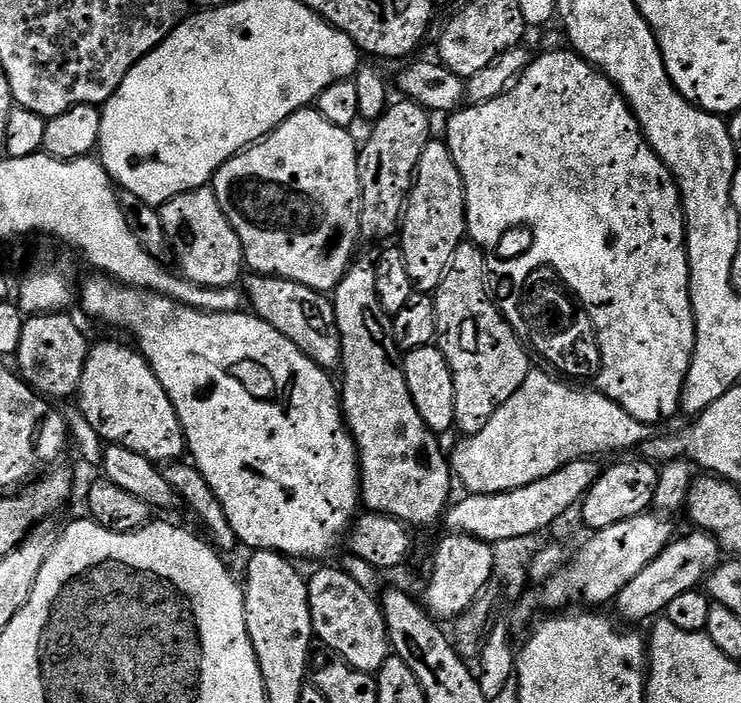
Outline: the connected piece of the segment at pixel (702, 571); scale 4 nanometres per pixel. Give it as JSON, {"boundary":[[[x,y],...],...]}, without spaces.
{"boundary":[[[692,530],[689,536],[684,536],[681,540],[680,537],[673,539],[672,543],[664,547],[662,554],[658,554],[658,558],[654,558],[654,562],[646,566],[646,570],[641,570],[631,582],[626,582],[614,604],[614,608],[620,611],[619,619],[629,620],[632,623],[629,625],[636,626],[639,620],[651,621],[667,613],[670,602],[674,602],[674,598],[687,592],[697,591],[721,563],[720,541],[713,535]]]}

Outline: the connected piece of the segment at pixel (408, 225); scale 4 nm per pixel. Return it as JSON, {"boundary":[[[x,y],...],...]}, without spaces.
{"boundary":[[[433,139],[426,146],[426,150],[422,150],[422,158],[416,167],[416,181],[412,184],[412,192],[408,195],[408,203],[404,206],[404,218],[400,221],[398,233],[398,247],[406,258],[406,270],[410,270],[410,282],[415,291],[435,293],[450,266],[450,258],[454,258],[454,250],[465,236],[462,174],[450,154],[447,143],[443,139]]]}

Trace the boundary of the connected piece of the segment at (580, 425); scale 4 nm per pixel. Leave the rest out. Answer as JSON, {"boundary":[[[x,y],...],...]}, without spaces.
{"boundary":[[[529,371],[528,377],[518,386],[518,390],[498,410],[494,418],[476,436],[467,437],[450,452],[450,467],[455,479],[468,487],[472,494],[498,494],[515,488],[524,488],[530,482],[538,482],[557,472],[572,460],[599,457],[599,452],[620,452],[623,448],[639,449],[654,432],[649,425],[630,418],[618,402],[606,398],[599,390],[583,392],[580,388],[571,388],[560,380],[555,380],[548,372]]]}

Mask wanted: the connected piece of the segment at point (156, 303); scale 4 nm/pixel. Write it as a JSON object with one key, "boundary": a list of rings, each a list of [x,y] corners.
{"boundary":[[[103,274],[93,275],[93,280],[84,284],[84,289],[79,289],[78,304],[81,304],[96,320],[105,320],[108,324],[117,324],[120,328],[132,332],[137,340],[140,355],[148,359],[148,365],[154,370],[158,382],[162,382],[162,390],[174,402],[174,410],[178,414],[178,422],[184,431],[184,442],[187,455],[191,463],[210,482],[210,490],[222,502],[226,510],[226,518],[230,518],[230,526],[234,526],[234,534],[241,545],[245,544],[248,550],[263,550],[265,552],[279,552],[289,558],[296,556],[313,556],[320,560],[328,556],[336,548],[336,543],[341,543],[342,537],[349,531],[354,517],[357,515],[356,507],[361,507],[360,499],[360,457],[356,451],[356,443],[352,441],[352,435],[348,433],[348,425],[344,423],[344,409],[342,396],[332,385],[332,380],[327,371],[318,367],[315,362],[290,338],[278,334],[274,326],[270,326],[261,316],[251,311],[227,312],[199,312],[185,304],[177,304],[176,301],[159,296],[157,292],[145,292],[139,288],[129,288],[127,284],[121,284]]]}

